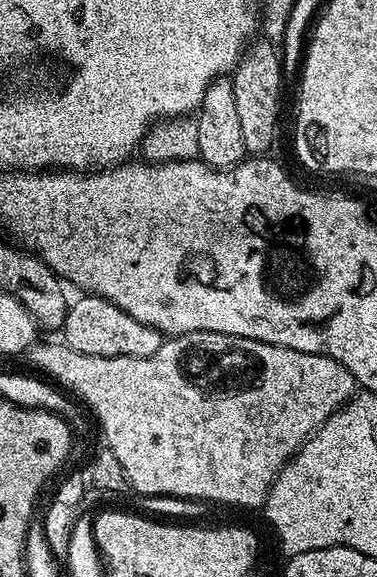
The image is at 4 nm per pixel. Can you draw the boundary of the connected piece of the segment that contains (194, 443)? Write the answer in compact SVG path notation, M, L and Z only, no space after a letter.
M199 332L165 339L164 345L150 354L150 358L98 358L78 354L78 350L63 342L37 342L28 347L26 359L34 367L41 368L36 370L55 381L61 389L73 388L92 407L104 431L103 443L114 450L114 458L122 462L131 491L140 496L177 496L180 500L209 500L212 504L229 504L232 508L259 509L288 461L312 433L352 399L358 385L350 370L329 356L217 332L212 332L212 340L260 352L260 360L264 360L264 384L260 384L256 392L244 392L244 396L232 396L232 400L204 400L204 392L192 392L192 384L184 384L180 372L176 372L176 356L180 356L184 344L199 345Z

